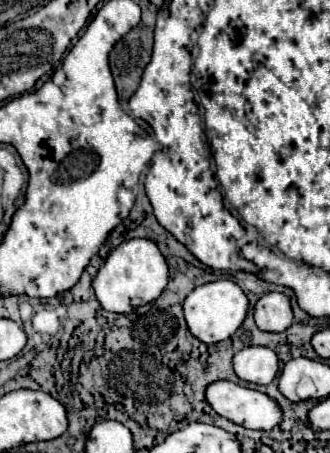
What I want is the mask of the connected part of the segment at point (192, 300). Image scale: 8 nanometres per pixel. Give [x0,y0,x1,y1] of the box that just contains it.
[184,279,248,345]

